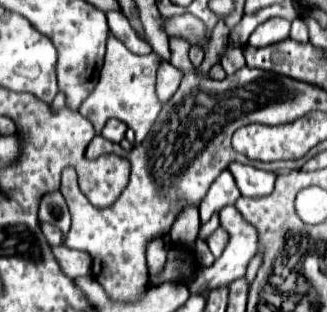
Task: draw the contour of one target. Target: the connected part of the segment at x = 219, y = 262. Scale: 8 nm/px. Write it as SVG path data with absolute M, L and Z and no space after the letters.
M229 205L225 209L219 211L219 223L225 231L229 231L231 239L227 243L227 249L223 251L223 255L219 259L215 259L215 263L211 267L199 267L195 277L191 277L185 285L189 289L191 295L199 295L203 291L213 291L213 289L219 289L219 287L227 287L231 281L239 279L245 275L245 269L247 269L247 263L251 261L251 257L257 253L257 231L255 227L249 227L249 223L245 223L245 219L241 219L241 213Z

